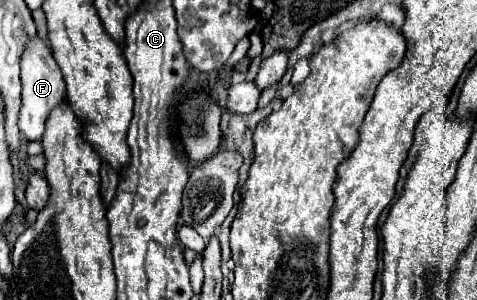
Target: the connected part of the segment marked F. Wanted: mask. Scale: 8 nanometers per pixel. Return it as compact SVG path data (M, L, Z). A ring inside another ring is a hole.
M34 35L26 41L26 47L24 47L24 53L20 59L20 79L22 79L22 105L18 111L18 127L20 127L20 133L28 141L34 141L34 139L42 137L44 123L46 123L50 111L58 103L62 103L66 97L64 77L52 57L52 49L38 35Z

